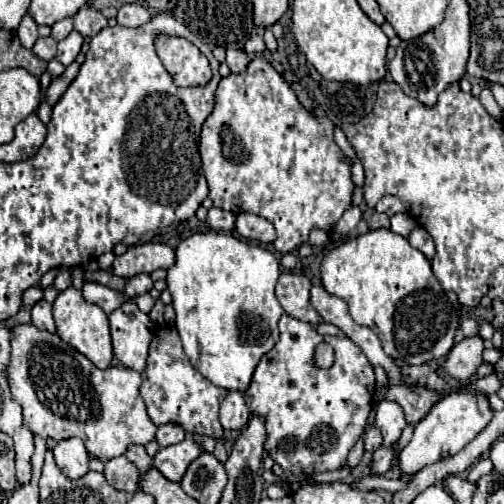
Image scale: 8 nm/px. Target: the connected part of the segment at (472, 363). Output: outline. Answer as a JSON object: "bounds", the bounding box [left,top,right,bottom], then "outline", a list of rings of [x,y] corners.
{"bounds":[444,336,484,382],"outline":[[[480,336],[464,338],[450,350],[444,362],[444,370],[458,382],[468,382],[484,362],[482,352],[484,352],[484,340]]]}

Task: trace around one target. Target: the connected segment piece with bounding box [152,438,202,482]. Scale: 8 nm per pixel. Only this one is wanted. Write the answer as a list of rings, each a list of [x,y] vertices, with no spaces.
[[[186,438],[184,442],[176,444],[176,446],[166,446],[160,448],[158,454],[152,458],[154,460],[154,468],[164,474],[168,480],[172,482],[180,482],[186,468],[190,466],[190,462],[194,458],[200,456],[200,446],[194,444],[190,438]]]

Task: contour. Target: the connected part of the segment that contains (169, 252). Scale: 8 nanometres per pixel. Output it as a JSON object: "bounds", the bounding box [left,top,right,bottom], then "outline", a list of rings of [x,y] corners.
{"bounds":[112,241,176,278],"outline":[[[149,241],[146,244],[136,244],[126,250],[126,254],[114,260],[112,272],[116,276],[130,278],[138,272],[154,272],[154,270],[168,269],[176,262],[176,252],[166,244]]]}

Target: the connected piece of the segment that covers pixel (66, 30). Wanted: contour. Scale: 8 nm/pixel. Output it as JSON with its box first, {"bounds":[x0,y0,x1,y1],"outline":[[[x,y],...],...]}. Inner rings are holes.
{"bounds":[52,18,72,42],"outline":[[[64,18],[52,26],[52,38],[58,42],[64,40],[70,32],[72,32],[72,18]]]}

